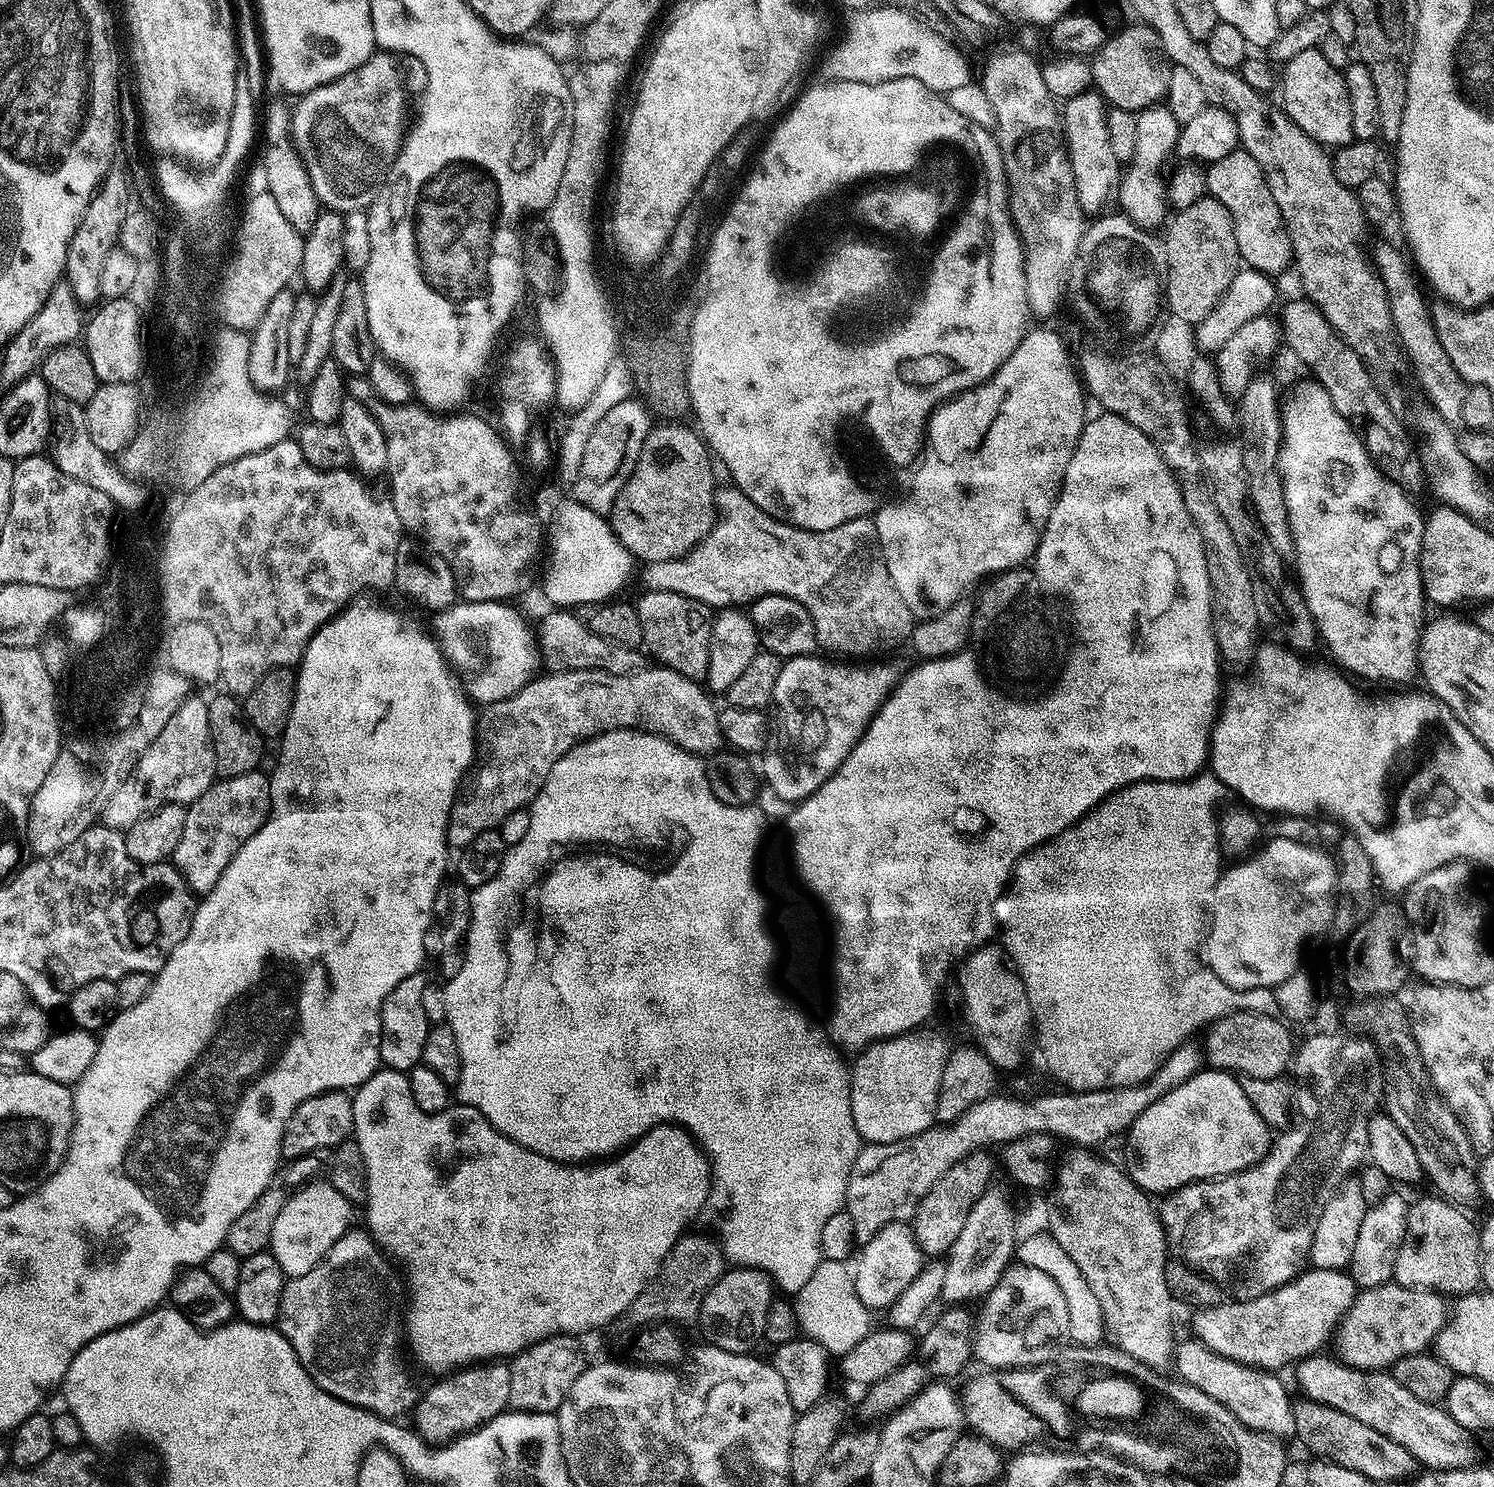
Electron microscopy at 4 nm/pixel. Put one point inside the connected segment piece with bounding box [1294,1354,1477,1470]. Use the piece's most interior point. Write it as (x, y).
(1436, 1442)

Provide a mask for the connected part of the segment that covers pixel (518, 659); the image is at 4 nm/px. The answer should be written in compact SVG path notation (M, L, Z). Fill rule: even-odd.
M456 602L431 618L434 639L440 646L448 667L458 677L464 695L476 706L502 702L538 672L538 645L530 635L524 620L508 602Z

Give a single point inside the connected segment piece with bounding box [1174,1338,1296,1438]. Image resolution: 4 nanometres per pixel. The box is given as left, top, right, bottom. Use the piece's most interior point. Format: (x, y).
(1257, 1398)

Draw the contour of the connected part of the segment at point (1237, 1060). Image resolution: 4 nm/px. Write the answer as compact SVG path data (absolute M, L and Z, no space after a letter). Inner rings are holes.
M1234 1012L1209 1024L1203 1033L1202 1056L1211 1067L1240 1076L1284 1076L1294 1060L1294 1043L1283 1019L1250 1012Z

